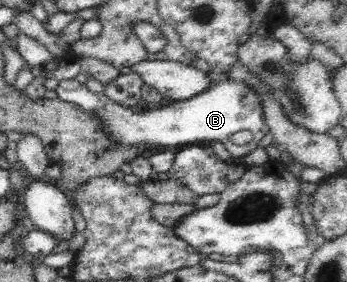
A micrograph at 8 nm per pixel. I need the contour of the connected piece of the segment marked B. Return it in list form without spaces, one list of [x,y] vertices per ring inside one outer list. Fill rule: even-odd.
[[[64,80],[55,89],[62,101],[74,104],[86,112],[92,112],[104,124],[104,132],[110,140],[124,145],[178,145],[178,143],[198,143],[198,141],[220,141],[231,155],[231,164],[241,163],[241,159],[258,147],[258,142],[269,132],[262,112],[262,96],[252,86],[242,81],[222,81],[204,93],[176,102],[165,102],[151,109],[124,107],[112,101],[104,92],[94,93],[86,85],[76,80]],[[238,131],[250,131],[252,141],[237,145],[230,137]]]

